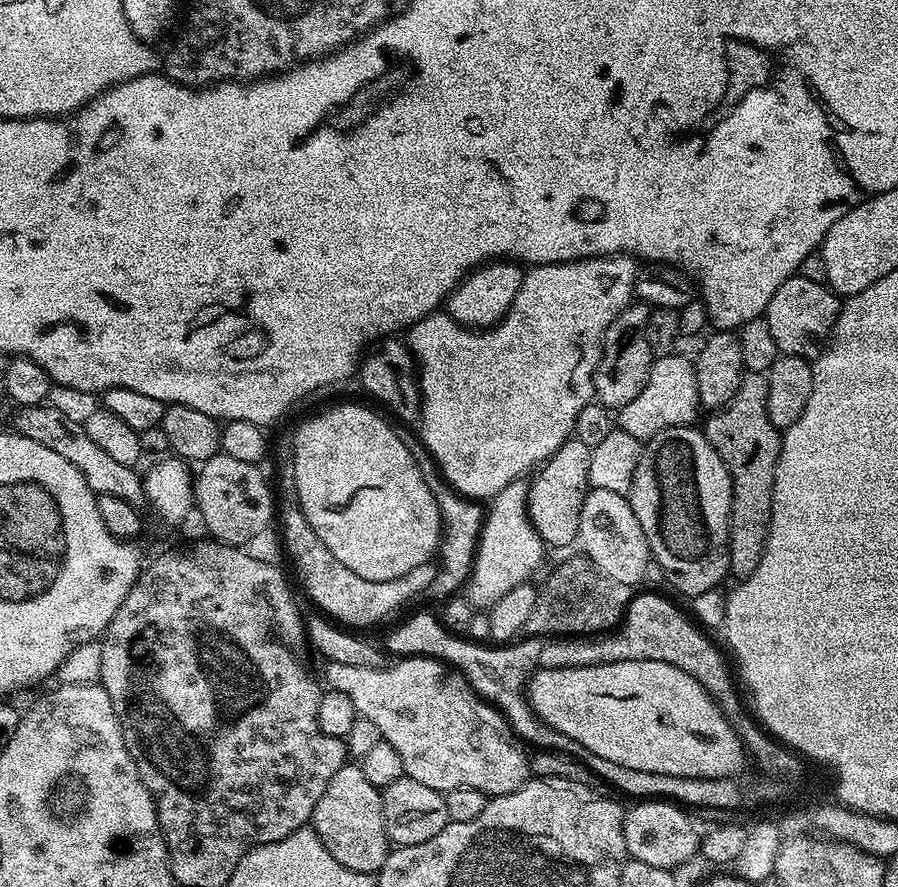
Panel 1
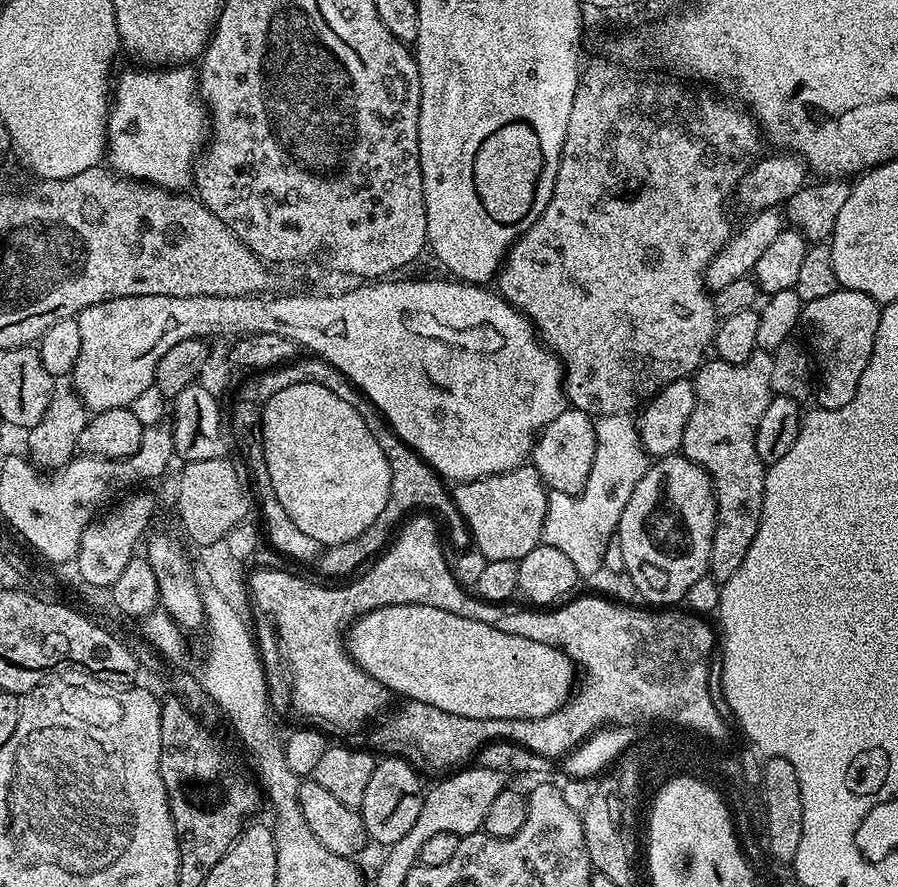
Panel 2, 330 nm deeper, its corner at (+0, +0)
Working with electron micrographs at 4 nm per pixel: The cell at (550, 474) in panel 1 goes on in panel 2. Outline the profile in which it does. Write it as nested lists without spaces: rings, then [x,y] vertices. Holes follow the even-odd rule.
[[[525,462],[519,468],[503,472],[501,476],[483,476],[480,480],[457,483],[455,488],[456,508],[460,511],[461,518],[468,524],[475,551],[481,552],[487,561],[508,559],[519,562],[526,554],[530,554],[530,550],[534,550],[542,543],[543,520],[546,518],[550,492],[531,462]]]

